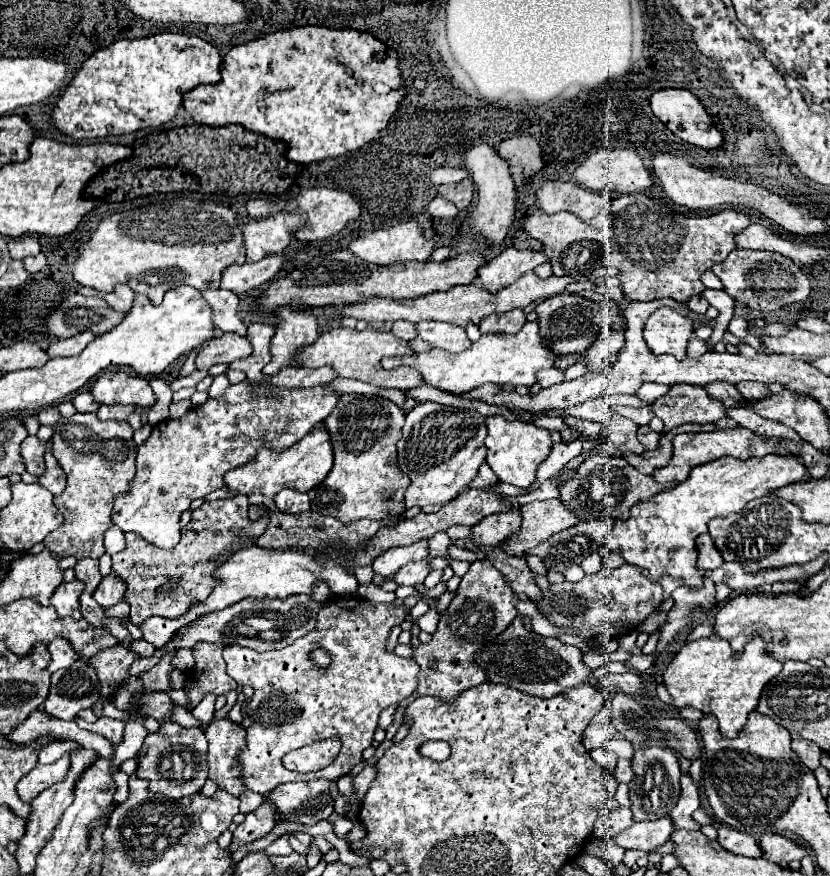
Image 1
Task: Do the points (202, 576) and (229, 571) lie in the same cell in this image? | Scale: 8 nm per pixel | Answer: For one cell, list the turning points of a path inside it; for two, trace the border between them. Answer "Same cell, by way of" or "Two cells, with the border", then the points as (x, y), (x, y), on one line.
Two cells, with the border (198, 604), (204, 602), (217, 586), (218, 581), (214, 576), (214, 572), (226, 560), (235, 556), (238, 549), (246, 549)

